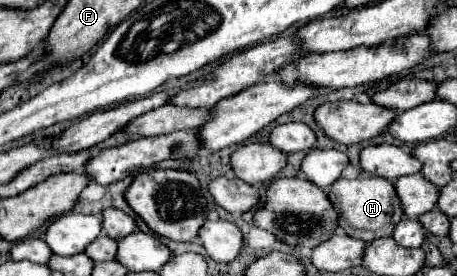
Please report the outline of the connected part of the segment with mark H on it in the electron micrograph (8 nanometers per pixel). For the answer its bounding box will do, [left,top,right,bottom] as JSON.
[328,177,402,243]

